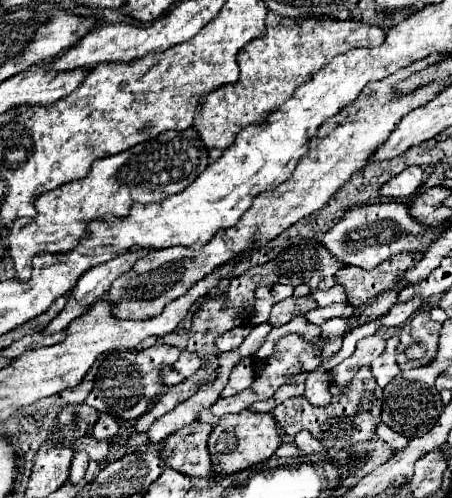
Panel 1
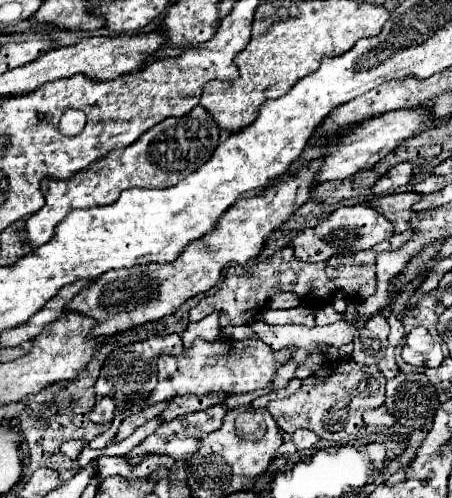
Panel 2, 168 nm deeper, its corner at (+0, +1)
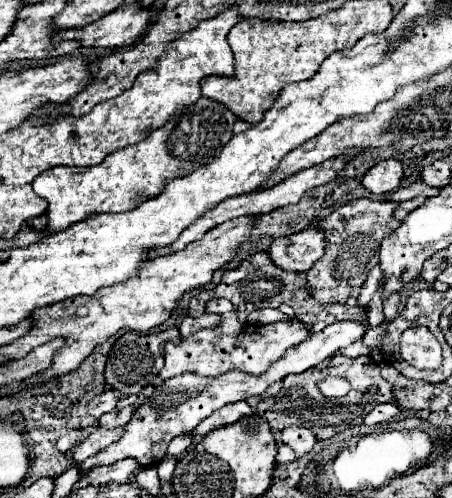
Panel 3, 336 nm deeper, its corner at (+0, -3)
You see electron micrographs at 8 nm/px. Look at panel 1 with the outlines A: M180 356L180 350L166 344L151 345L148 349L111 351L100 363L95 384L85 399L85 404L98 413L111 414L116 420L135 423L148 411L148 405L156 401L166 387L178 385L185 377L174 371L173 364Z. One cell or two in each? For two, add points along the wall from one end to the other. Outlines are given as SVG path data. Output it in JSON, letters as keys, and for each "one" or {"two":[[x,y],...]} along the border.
{"A":{"two":[[172,366],[168,365],[160,372],[160,380],[165,387]]}}

